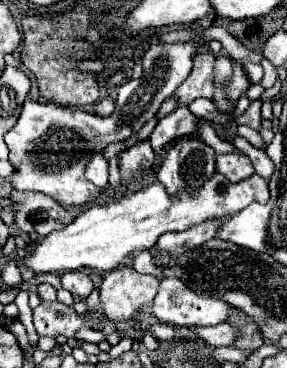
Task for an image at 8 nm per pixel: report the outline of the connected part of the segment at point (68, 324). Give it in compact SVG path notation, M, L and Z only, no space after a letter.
M42 301L34 309L34 329L40 337L72 337L84 325L90 327L88 315L80 317L72 307L66 307L60 301Z

